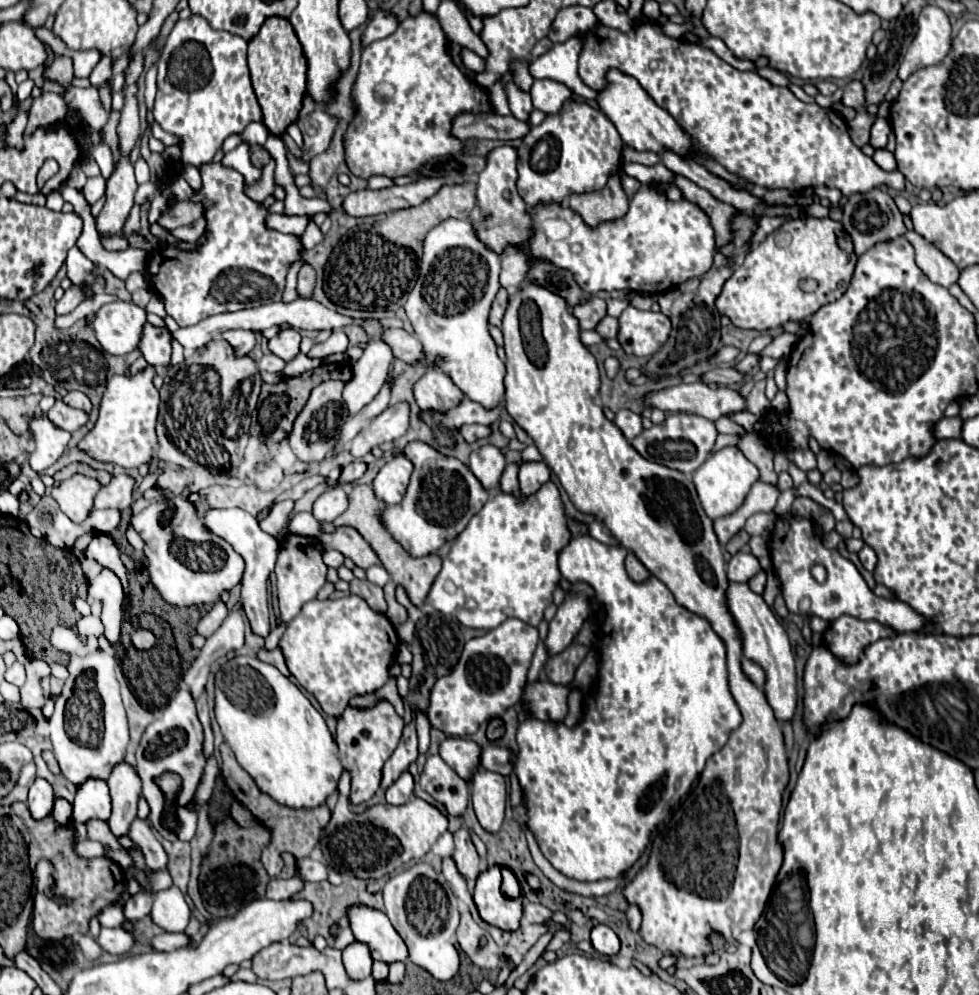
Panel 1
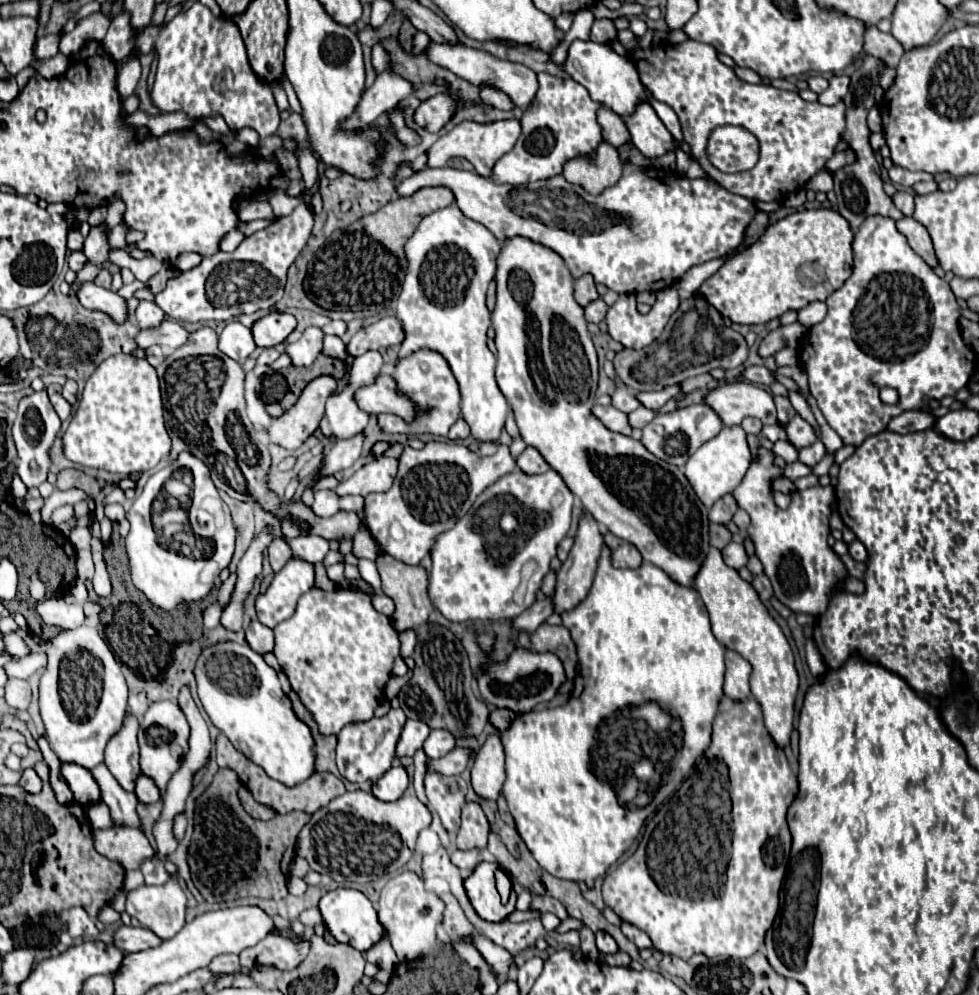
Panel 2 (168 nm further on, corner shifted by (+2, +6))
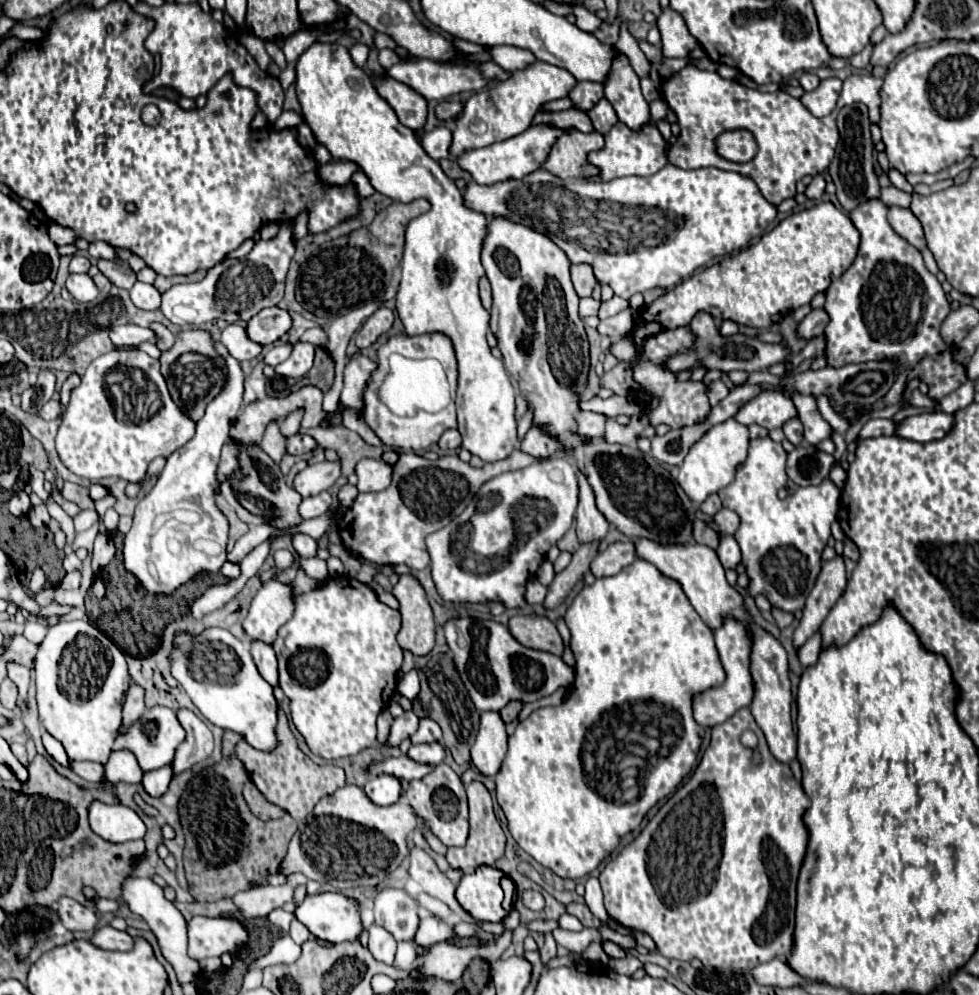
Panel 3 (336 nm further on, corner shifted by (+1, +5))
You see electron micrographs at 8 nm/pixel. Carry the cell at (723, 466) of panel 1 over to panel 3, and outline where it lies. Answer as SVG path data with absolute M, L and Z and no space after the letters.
M727 419L725 423L713 425L705 435L693 443L689 449L687 457L679 465L677 481L681 489L693 499L695 505L701 505L711 493L717 493L719 489L727 487L733 481L733 473L739 463L745 461L747 457L747 447L749 447L749 431L745 425L737 423L737 419Z

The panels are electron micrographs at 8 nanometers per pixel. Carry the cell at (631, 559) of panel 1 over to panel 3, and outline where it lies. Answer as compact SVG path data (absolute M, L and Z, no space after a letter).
M631 541L611 543L597 553L589 571L595 577L611 577L611 575L617 575L623 567L631 565L635 559L637 559L635 557L635 547L633 547Z

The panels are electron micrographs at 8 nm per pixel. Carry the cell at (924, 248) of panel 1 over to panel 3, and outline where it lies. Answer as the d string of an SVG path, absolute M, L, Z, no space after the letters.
M887 207L887 219L891 223L891 227L895 229L895 233L899 233L905 241L909 241L913 247L917 247L919 251L925 249L925 235L921 231L921 223L919 219L911 213L911 209L903 209L903 207Z

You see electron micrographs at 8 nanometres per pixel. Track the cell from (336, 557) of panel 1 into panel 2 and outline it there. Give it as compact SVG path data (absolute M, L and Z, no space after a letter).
M296 536L290 542L292 552L296 558L308 560L308 562L322 562L330 550L328 540L320 538L320 536Z

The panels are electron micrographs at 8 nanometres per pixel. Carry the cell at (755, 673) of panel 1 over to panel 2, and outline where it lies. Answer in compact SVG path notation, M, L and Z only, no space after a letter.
M726 650L726 682L724 692L732 700L746 700L750 698L748 690L748 678L752 674L752 666L740 658L734 650Z

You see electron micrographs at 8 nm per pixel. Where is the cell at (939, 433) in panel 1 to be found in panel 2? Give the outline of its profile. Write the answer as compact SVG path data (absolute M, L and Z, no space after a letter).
M910 410L890 420L888 430L898 434L910 434L910 432L922 432L932 428L932 422L936 422L936 416L926 410Z

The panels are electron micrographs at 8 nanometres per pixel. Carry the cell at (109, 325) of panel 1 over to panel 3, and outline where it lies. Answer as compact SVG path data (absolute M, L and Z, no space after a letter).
M71 273L65 281L65 287L67 291L73 295L73 299L81 301L81 303L87 303L87 301L93 301L97 295L99 295L99 289L97 285L93 283L93 279L89 275L77 275L77 273Z

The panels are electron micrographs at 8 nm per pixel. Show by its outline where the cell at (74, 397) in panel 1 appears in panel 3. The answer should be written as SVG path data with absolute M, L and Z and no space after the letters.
M71 373L69 377L67 377L67 381L63 383L63 387L61 387L61 405L67 405L69 403L69 393L71 393L71 389L75 389L77 385L79 385L79 375L77 373Z

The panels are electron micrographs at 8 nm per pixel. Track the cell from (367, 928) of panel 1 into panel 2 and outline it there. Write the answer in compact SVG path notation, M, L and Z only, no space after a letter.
M336 888L336 890L328 892L320 900L320 912L322 912L326 928L334 934L334 938L338 942L350 944L352 948L356 948L360 952L368 952L376 942L380 942L380 938L388 936L382 922L378 920L378 914L376 914L372 902L360 890Z

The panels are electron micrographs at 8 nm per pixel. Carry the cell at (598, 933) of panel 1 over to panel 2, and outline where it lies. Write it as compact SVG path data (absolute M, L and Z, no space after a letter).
M596 932L596 946L604 954L614 954L618 950L614 938L608 932Z

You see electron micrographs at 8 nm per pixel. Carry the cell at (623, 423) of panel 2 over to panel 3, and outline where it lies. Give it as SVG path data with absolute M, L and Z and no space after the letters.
M581 411L581 413L577 415L575 435L579 435L579 437L599 437L599 435L603 435L605 421L607 421L605 415Z

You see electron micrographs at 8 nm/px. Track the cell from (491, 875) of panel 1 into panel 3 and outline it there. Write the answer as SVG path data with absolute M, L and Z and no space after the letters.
M481 865L473 873L465 873L455 893L459 905L477 921L503 921L507 911L501 907L501 877L503 871L489 865Z

